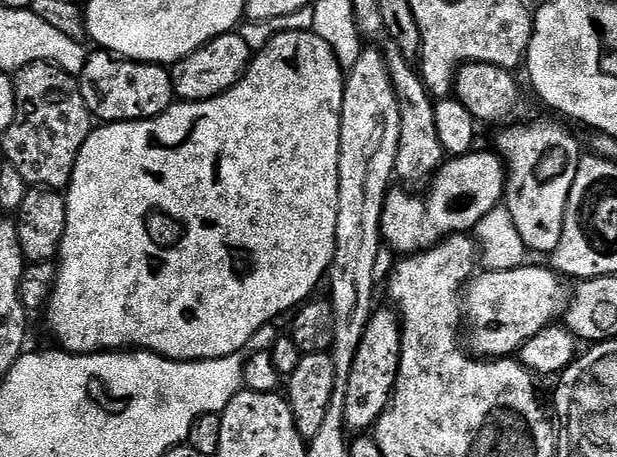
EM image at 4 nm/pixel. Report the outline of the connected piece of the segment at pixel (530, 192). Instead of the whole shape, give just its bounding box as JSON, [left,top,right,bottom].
[495,122,583,256]

